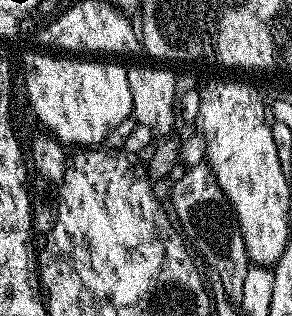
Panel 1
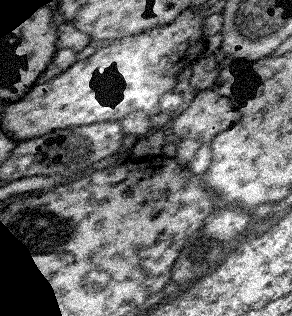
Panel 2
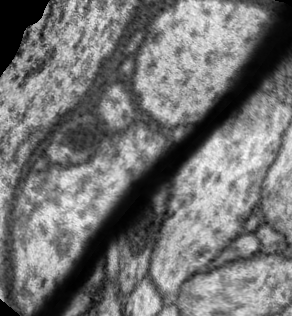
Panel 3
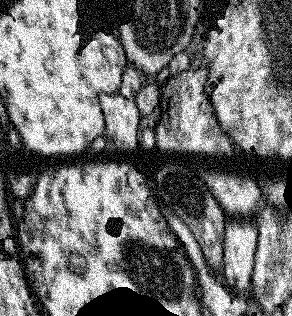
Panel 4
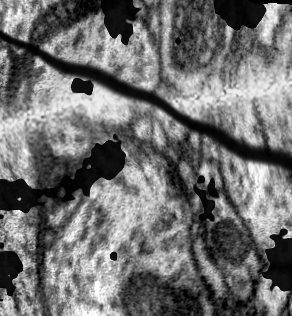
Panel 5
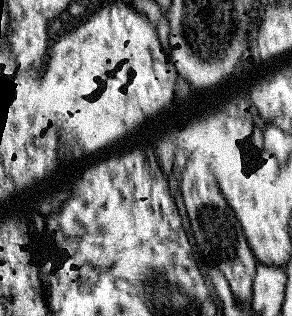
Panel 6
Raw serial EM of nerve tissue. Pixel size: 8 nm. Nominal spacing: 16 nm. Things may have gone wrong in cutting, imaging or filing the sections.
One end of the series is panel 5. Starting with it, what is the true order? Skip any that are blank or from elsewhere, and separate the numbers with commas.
5, 3, 4, 2, 6, 1

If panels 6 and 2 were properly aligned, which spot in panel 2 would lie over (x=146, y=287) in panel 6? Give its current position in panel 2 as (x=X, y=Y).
(x=60, y=241)

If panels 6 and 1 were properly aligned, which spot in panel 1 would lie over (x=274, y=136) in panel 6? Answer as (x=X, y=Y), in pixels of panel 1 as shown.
(x=284, y=110)

